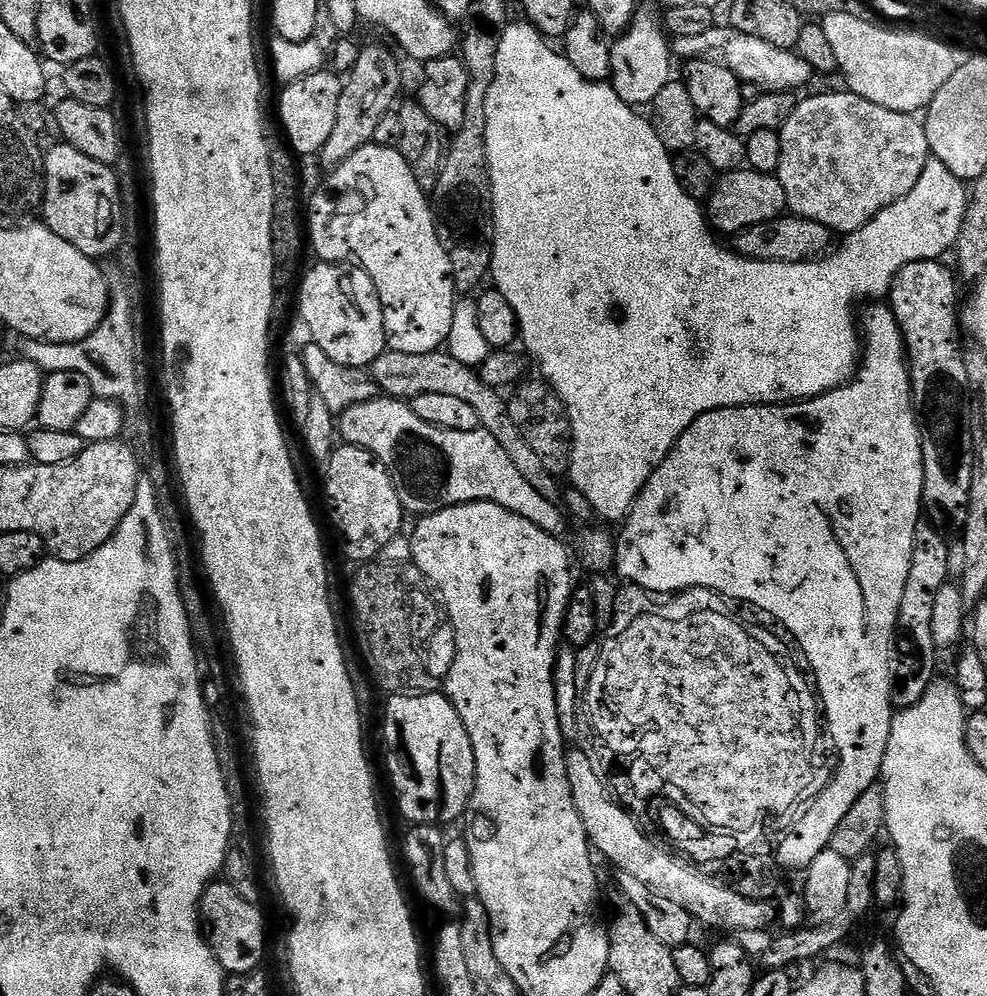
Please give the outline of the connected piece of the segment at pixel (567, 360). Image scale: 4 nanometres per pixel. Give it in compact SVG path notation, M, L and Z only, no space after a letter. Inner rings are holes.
M527 22L509 23L508 28L502 34L502 46L498 46L498 66L494 66L494 82L490 86L490 94L486 98L486 154L488 155L488 178L492 181L492 216L496 220L496 245L494 246L494 254L492 255L492 271L490 280L495 291L504 295L506 302L510 302L510 306L514 306L514 312L520 322L520 336L522 344L528 347L527 355L534 356L540 362L539 375L543 377L547 383L551 384L552 389L559 394L562 402L568 407L568 417L572 423L572 466L570 469L571 487L577 488L582 495L587 498L592 507L593 513L597 517L601 516L604 520L623 521L628 513L632 510L632 504L636 501L636 495L648 485L648 480L654 474L654 470L664 459L672 452L673 446L682 438L682 434L696 421L702 414L713 412L719 408L745 408L748 404L787 404L789 402L799 402L801 400L813 400L815 396L821 396L827 392L834 391L835 388L843 388L853 376L856 375L862 363L862 332L858 327L858 316L852 313L852 307L859 300L864 300L867 296L876 296L872 298L884 298L891 293L892 283L898 274L898 270L902 270L904 264L910 262L922 262L923 260L940 260L943 252L955 245L958 234L962 230L962 222L966 218L966 210L970 199L970 188L965 181L960 180L952 173L942 161L935 158L929 159L927 166L922 170L922 178L918 178L918 182L914 182L914 190L910 190L910 194L906 194L906 198L902 198L898 202L894 202L890 206L886 206L886 210L882 210L870 222L866 222L866 226L862 226L857 232L847 233L843 237L844 240L831 254L825 254L814 260L803 260L802 262L762 262L761 260L751 260L745 256L741 256L739 252L731 247L719 248L716 245L717 237L714 235L713 229L710 227L710 221L706 215L705 209L702 207L701 201L697 197L690 195L680 184L680 179L676 173L676 165L674 163L673 153L668 151L668 147L662 142L662 138L656 133L655 123L651 119L643 120L639 116L637 109L631 104L627 104L622 98L618 98L618 94L612 89L611 83L597 82L595 80L587 80L582 74L578 74L578 70L574 70L574 66L569 62L567 56L556 52L552 48L548 48L549 41L542 35L533 24Z

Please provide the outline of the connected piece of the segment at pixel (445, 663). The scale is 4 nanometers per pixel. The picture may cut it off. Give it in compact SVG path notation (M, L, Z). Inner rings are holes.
M372 562L361 568L364 569L352 580L352 608L364 623L360 644L373 678L388 694L441 691L456 657L456 633L451 623L442 618L441 605L430 591L424 573L411 562Z

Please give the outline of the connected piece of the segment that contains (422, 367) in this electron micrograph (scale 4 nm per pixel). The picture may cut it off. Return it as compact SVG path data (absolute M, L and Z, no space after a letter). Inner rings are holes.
M385 350L371 366L371 374L376 379L377 387L387 395L410 402L418 398L418 394L451 394L454 398L462 398L478 411L480 425L485 431L497 438L498 444L510 455L514 466L518 467L522 476L544 498L558 502L562 496L559 479L553 475L542 458L538 457L525 435L518 429L513 416L509 412L507 399L499 389L492 388L483 380L483 377L475 370L466 367L458 358L454 358L447 350L437 350L426 354L402 354Z

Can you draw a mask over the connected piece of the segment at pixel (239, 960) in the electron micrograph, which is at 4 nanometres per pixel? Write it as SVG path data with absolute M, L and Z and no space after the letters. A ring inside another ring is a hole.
M213 882L204 891L200 900L200 918L206 929L207 942L214 950L214 958L218 958L225 973L241 976L261 967L260 963L268 952L268 928L264 925L260 906L242 898L242 894L227 882Z

